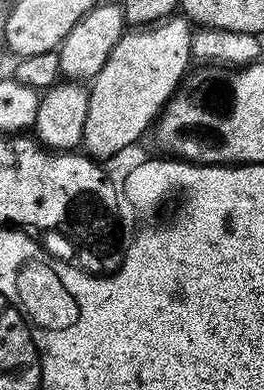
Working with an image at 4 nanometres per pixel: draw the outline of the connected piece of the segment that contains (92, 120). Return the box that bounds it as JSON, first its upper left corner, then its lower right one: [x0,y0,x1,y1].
[82,17,193,161]

